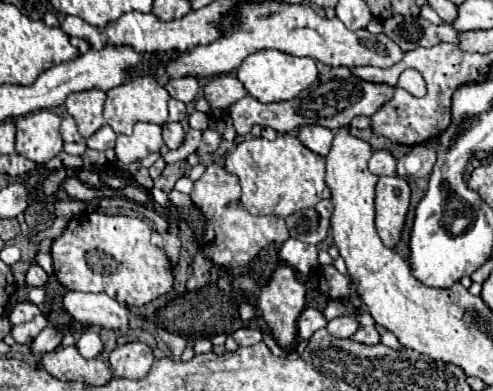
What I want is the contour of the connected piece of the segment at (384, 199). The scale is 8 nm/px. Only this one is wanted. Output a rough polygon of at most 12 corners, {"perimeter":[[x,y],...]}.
{"perimeter":[[381,176],[375,228],[387,248],[399,242],[409,208],[409,184]]}

